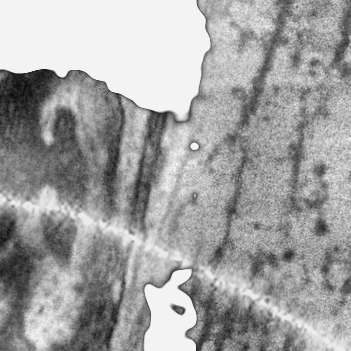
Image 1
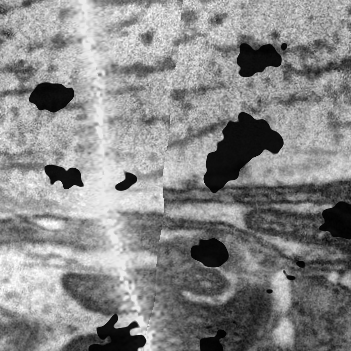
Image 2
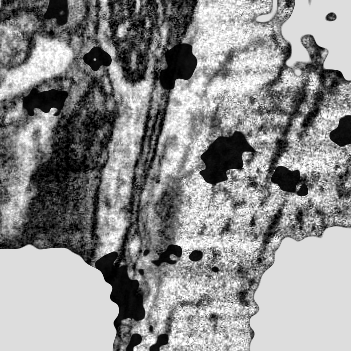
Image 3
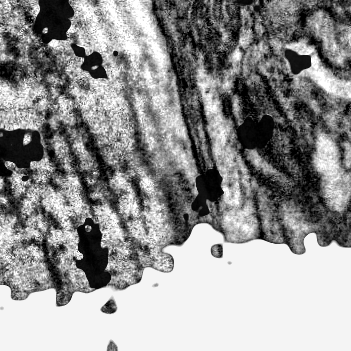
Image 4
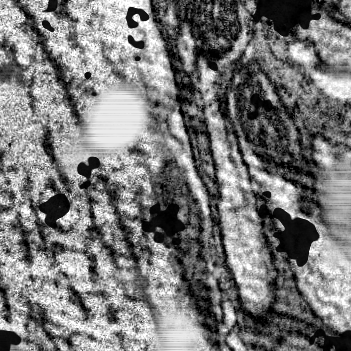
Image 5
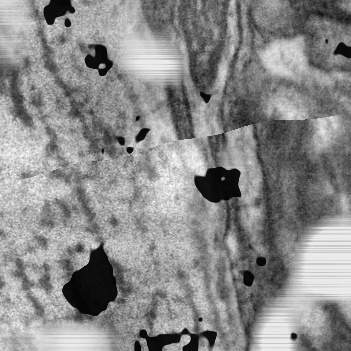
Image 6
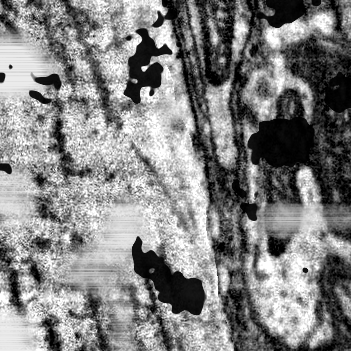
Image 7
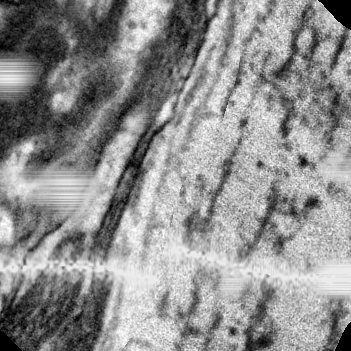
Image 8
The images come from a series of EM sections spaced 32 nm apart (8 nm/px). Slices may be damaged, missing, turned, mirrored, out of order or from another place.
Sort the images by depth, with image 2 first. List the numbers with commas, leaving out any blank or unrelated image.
2, 7, 1, 8, 6, 3, 4, 5

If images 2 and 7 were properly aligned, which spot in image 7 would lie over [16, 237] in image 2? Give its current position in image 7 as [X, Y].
[244, 308]

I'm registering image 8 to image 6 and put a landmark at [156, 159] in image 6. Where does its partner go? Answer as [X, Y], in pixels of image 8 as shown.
[190, 192]

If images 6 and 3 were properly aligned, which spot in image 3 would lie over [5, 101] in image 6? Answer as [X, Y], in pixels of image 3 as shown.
[330, 99]

